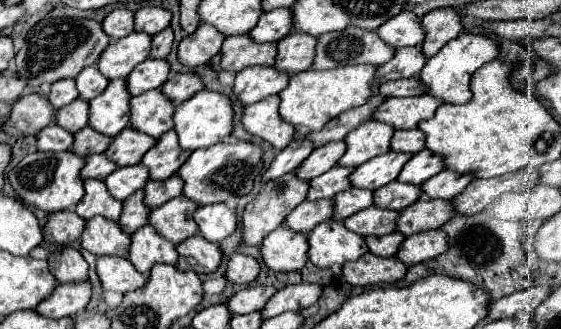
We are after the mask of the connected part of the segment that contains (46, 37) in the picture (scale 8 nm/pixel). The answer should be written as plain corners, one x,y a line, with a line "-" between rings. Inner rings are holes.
42,19
28,31
24,47
16,53
16,75
30,87
58,79
74,79
84,67
96,63
108,41
100,23
92,19

